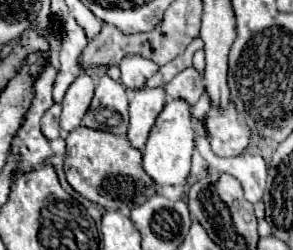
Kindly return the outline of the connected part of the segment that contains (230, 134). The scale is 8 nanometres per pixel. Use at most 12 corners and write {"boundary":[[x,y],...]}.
{"boundary":[[234,102],[204,118],[216,156],[240,156],[252,130]]}

